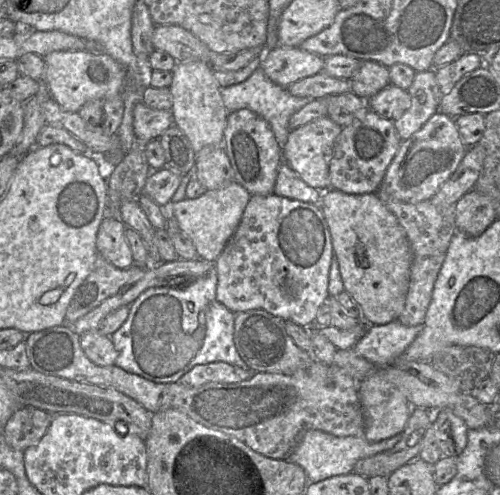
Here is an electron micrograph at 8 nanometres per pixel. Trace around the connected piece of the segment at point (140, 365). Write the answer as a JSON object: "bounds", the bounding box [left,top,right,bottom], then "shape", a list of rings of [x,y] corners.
{"bounds":[110,267,249,383],"shape":[[[216,267],[184,288],[152,287],[142,292],[130,305],[130,312],[121,327],[110,335],[118,357],[115,365],[156,383],[177,382],[194,366],[227,362],[249,369],[234,342],[235,313],[216,299],[218,276]]]}

